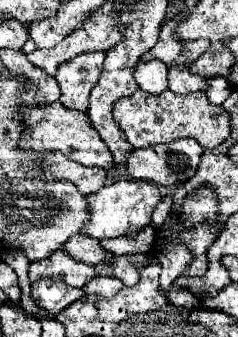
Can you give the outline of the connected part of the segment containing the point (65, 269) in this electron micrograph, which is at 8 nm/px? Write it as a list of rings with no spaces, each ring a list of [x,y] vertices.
[[[62,248],[50,254],[50,258],[32,262],[28,270],[30,282],[36,282],[38,278],[58,278],[68,286],[82,288],[86,282],[90,282],[96,276],[94,266],[86,266],[82,262],[72,260]]]

